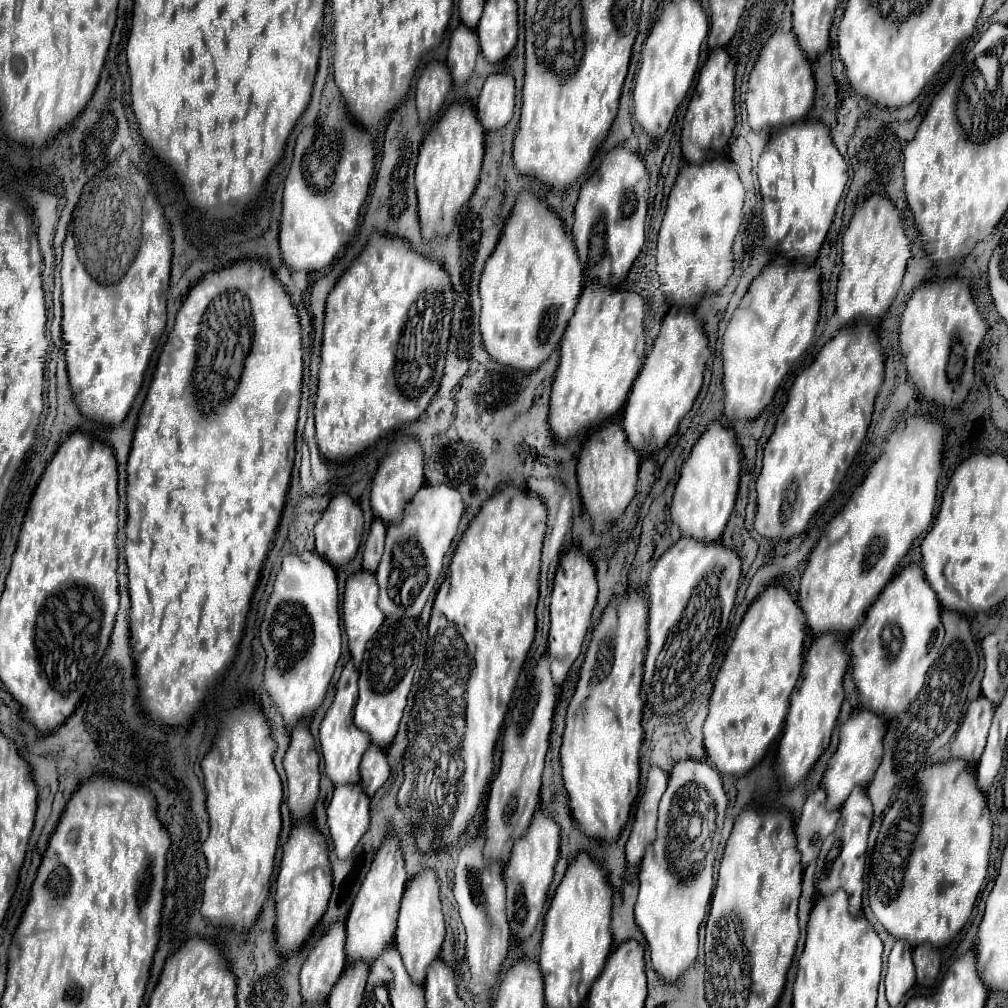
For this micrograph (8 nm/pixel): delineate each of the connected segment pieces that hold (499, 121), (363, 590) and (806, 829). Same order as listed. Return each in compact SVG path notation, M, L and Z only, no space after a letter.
M511 71L489 75L477 99L477 117L483 123L485 131L505 127L513 117L513 107L515 107L515 79Z
M357 571L345 583L343 593L343 623L349 639L349 649L355 667L361 665L369 639L381 627L385 615L377 607L377 585L371 571Z
M823 789L813 791L803 805L799 823L797 823L797 849L803 857L803 865L813 861L819 855L821 843L829 833L833 833L839 811L829 811L825 807L827 795Z

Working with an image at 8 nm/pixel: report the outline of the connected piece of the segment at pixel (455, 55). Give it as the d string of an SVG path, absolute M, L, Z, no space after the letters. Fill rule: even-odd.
M459 25L449 37L449 51L447 51L447 67L455 83L465 83L473 73L475 59L479 53L477 33Z

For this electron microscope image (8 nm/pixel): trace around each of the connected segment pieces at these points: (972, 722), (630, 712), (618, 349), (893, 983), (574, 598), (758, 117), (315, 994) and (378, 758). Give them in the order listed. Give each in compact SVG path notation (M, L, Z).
M979 695L975 701L969 703L969 709L951 745L953 759L963 759L971 767L977 765L985 749L985 739L987 739L987 731L991 725L991 717L993 717L993 705L983 695Z
M635 589L627 591L625 597L613 599L605 607L601 621L591 635L585 661L579 671L575 695L571 697L565 717L561 767L563 767L565 791L569 795L569 807L577 825L585 835L605 841L613 841L619 837L619 831L627 823L629 809L639 793L639 749L643 743L641 679L647 647L647 617L649 617L647 599Z
M589 285L583 289L575 315L559 343L561 361L553 381L549 411L549 425L555 439L567 441L581 429L597 427L623 407L641 369L645 351L643 317L643 297L623 285Z
M895 941L889 961L887 961L887 975L885 975L885 993L891 1007L897 1007L905 993L915 983L915 967L911 961L913 949L905 941Z
M581 549L567 551L561 557L559 569L555 573L551 607L549 607L549 615L551 615L549 653L555 657L551 661L551 675L559 687L569 673L569 667L581 653L581 645L583 645L583 639L585 639L585 633L587 633L587 627L591 621L591 611L595 607L595 599L597 599L597 581L595 581L593 563L583 555Z
M783 29L775 31L767 39L767 45L763 45L747 83L745 105L747 105L747 119L751 129L755 131L765 127L777 129L801 121L811 109L813 97L815 97L815 79L813 79L811 61L803 57L803 51L795 41L795 33Z
M337 919L327 933L309 951L301 967L301 997L305 1005L325 1001L331 987L347 965L345 949L345 923Z
M371 745L367 753L363 755L361 765L361 785L369 797L375 795L375 791L389 779L389 763L387 763L387 751L379 749L377 745Z

